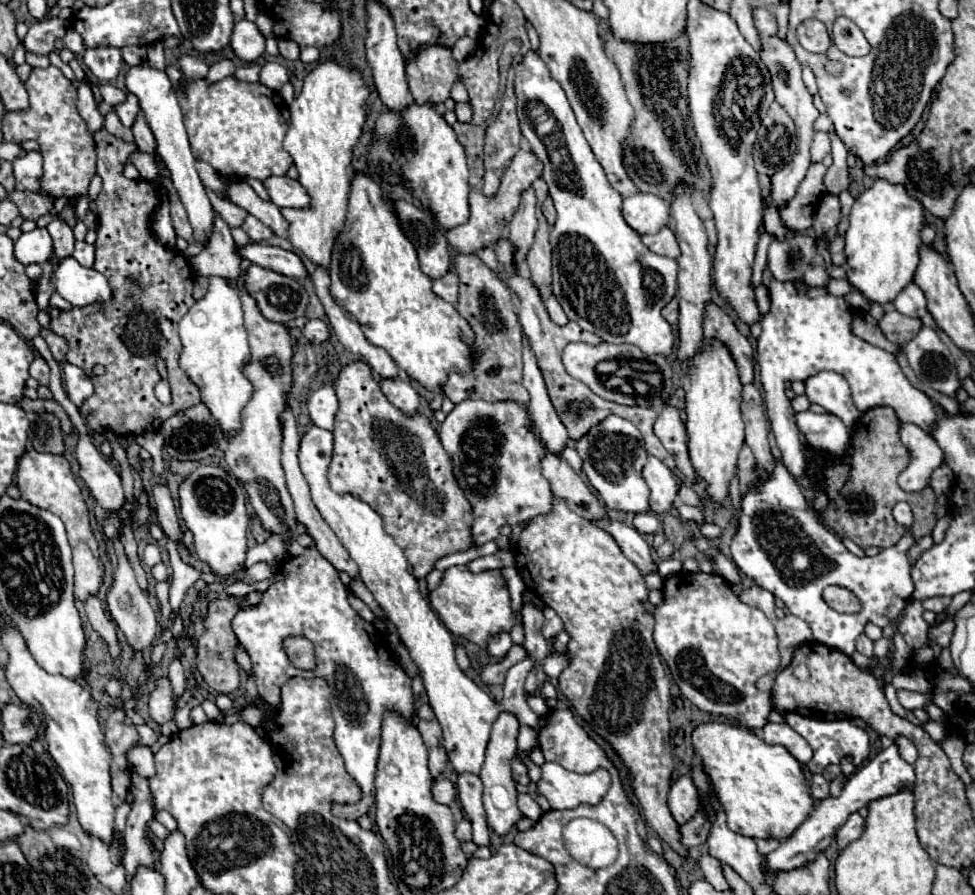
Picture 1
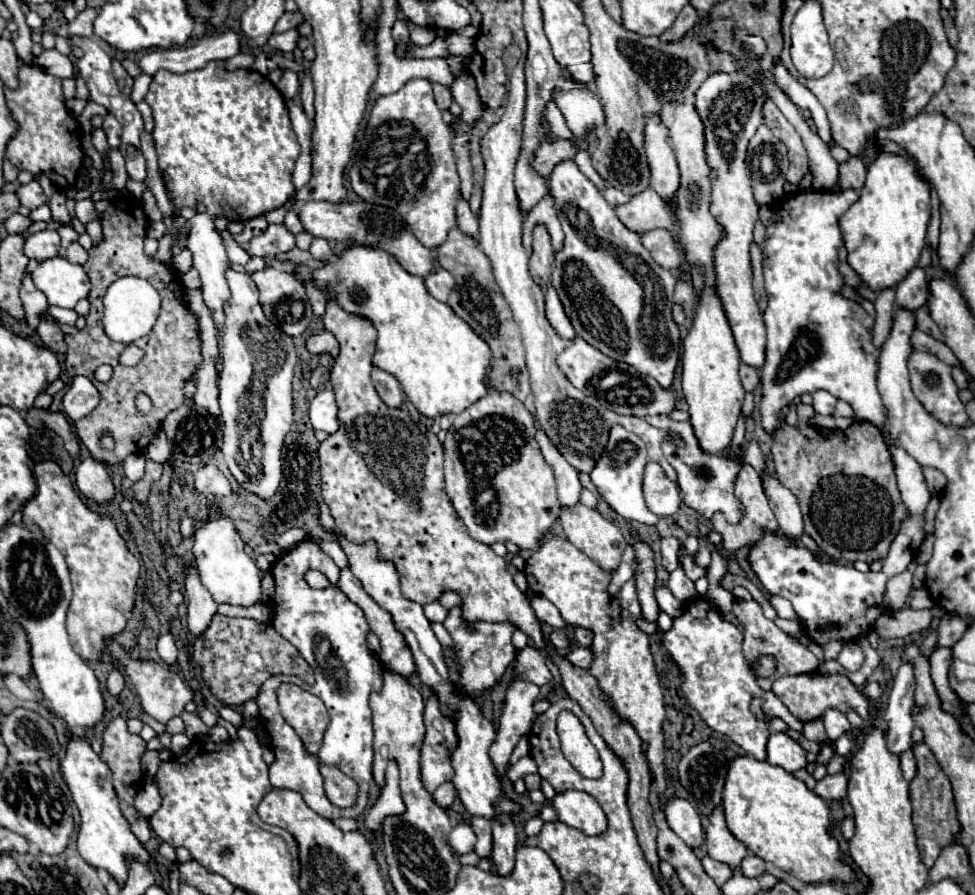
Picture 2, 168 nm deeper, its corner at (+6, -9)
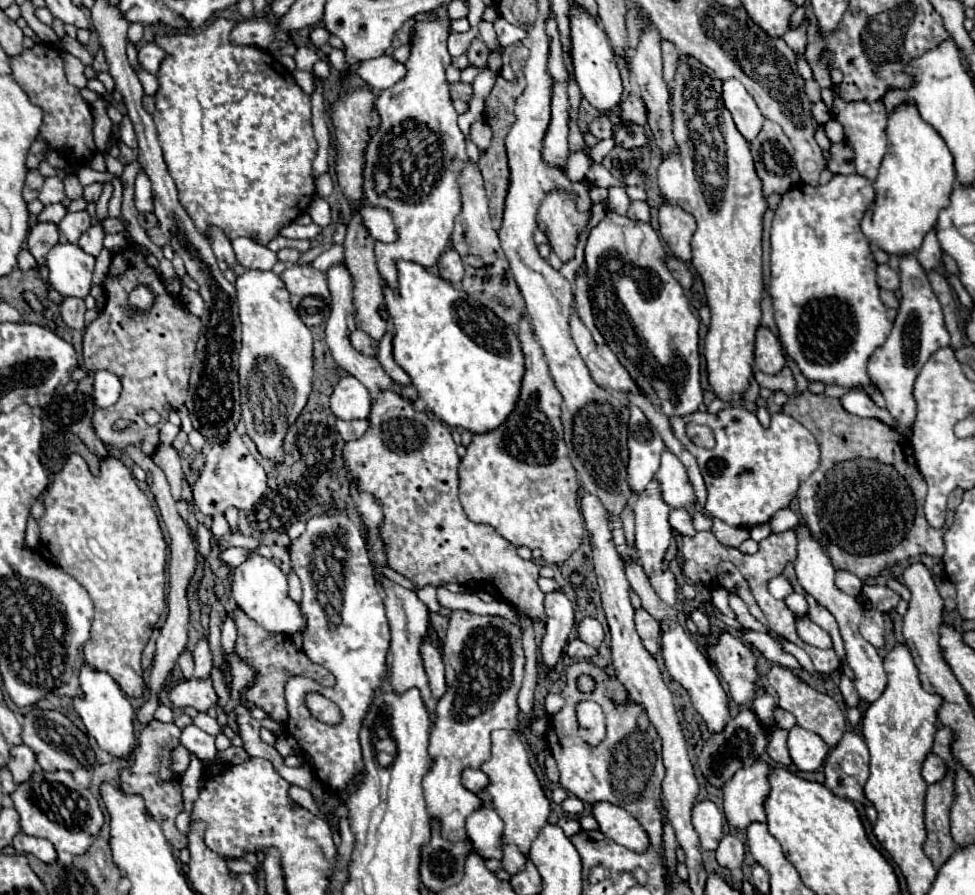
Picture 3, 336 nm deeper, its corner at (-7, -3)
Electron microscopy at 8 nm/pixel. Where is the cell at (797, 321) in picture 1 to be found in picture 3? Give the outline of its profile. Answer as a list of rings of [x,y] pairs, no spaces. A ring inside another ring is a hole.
[[[836,174],[836,176],[832,176],[832,180],[826,186],[810,186],[810,184],[794,186],[792,190],[788,190],[782,196],[780,206],[774,212],[772,230],[770,230],[770,240],[772,240],[772,278],[770,278],[768,292],[772,296],[774,318],[776,318],[776,326],[778,326],[778,334],[780,334],[780,342],[784,346],[784,352],[786,352],[786,356],[790,360],[796,362],[796,366],[800,368],[804,378],[808,378],[808,382],[836,384],[836,386],[844,386],[844,388],[868,388],[868,386],[874,386],[874,382],[870,382],[870,376],[866,374],[868,358],[890,336],[892,322],[886,318],[886,306],[878,296],[876,264],[872,262],[872,254],[870,254],[870,248],[868,248],[870,244],[868,244],[868,240],[864,238],[864,234],[860,230],[860,220],[862,220],[864,212],[868,210],[868,206],[872,202],[874,202],[874,184],[868,178],[862,178],[858,174],[852,174],[852,176]]]

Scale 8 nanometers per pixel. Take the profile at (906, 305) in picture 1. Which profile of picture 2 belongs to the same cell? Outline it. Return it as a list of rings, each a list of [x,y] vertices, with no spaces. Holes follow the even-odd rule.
[[[915,266],[899,284],[897,284],[897,304],[905,304],[905,308],[917,310],[921,304],[927,302],[929,296],[929,280],[925,270]]]

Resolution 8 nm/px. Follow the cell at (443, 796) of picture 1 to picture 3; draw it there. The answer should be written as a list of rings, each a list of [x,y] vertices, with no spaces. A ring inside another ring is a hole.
[[[464,770],[462,772],[462,786],[474,794],[478,794],[484,786],[488,784],[486,774],[482,774],[480,770]]]

